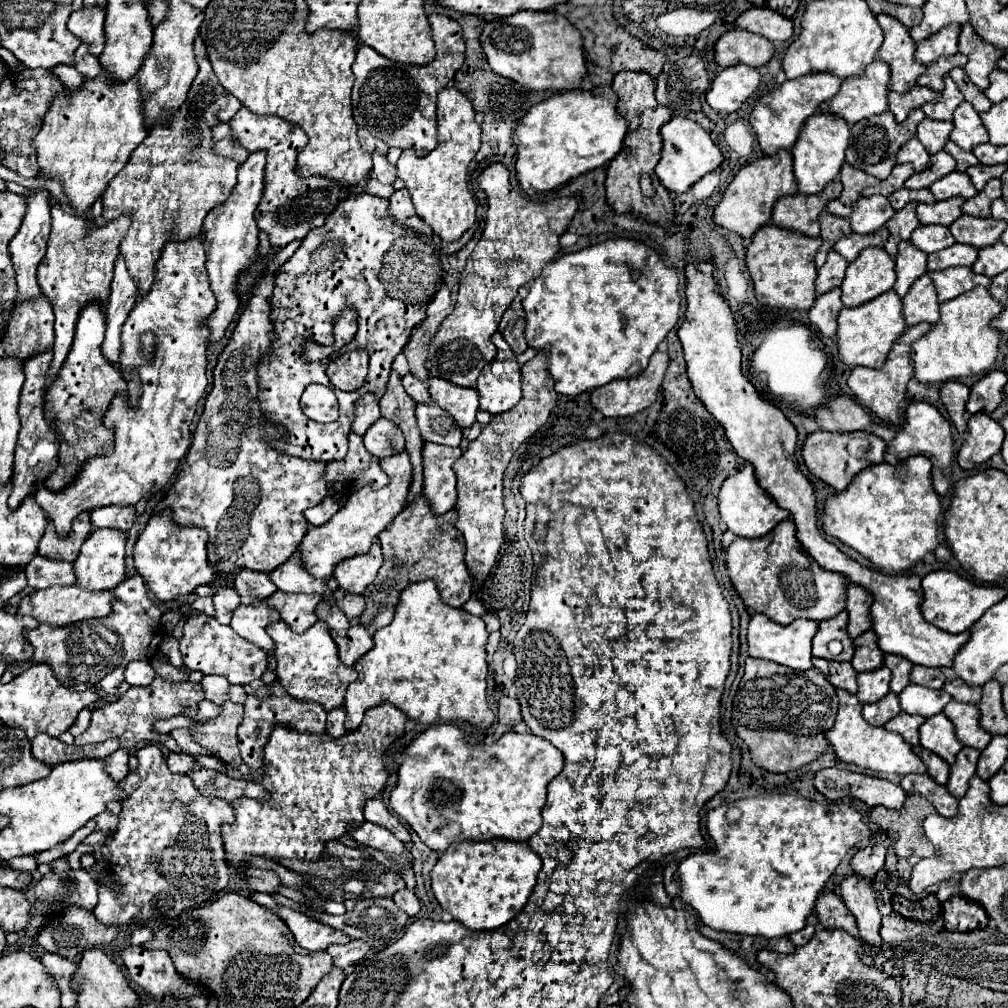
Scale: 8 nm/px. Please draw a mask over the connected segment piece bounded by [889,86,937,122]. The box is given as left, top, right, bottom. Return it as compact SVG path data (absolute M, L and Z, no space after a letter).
M915 86L913 92L905 92L905 94L889 92L889 110L893 112L897 122L903 122L913 108L921 108L925 102L935 102L935 100L937 100L937 92L933 92L931 88Z

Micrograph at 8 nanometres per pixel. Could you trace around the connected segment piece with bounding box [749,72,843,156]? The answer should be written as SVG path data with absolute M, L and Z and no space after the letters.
M819 72L819 74L801 76L797 80L787 80L783 86L775 88L769 94L765 94L763 98L759 98L757 106L751 112L749 122L757 134L757 140L759 140L759 146L763 148L763 152L773 156L773 154L777 154L777 150L783 150L783 148L791 150L801 134L805 120L809 116L813 116L815 110L823 102L831 100L839 92L841 82L843 82L841 78L837 78L829 72Z

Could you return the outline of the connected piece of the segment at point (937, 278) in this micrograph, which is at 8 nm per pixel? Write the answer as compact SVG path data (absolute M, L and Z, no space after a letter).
M947 268L947 272L945 270L929 272L929 276L935 282L941 304L961 296L967 290L973 290L975 286L989 288L989 284L991 284L991 278L975 274L971 268Z

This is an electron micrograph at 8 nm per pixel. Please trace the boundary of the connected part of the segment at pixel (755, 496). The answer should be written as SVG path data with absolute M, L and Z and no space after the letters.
M745 464L741 470L737 470L733 476L727 476L727 480L721 486L719 492L719 512L723 522L729 526L729 530L735 536L743 538L759 538L771 532L781 520L789 518L791 514L775 504L775 500L757 484L755 480L755 468L751 464Z

